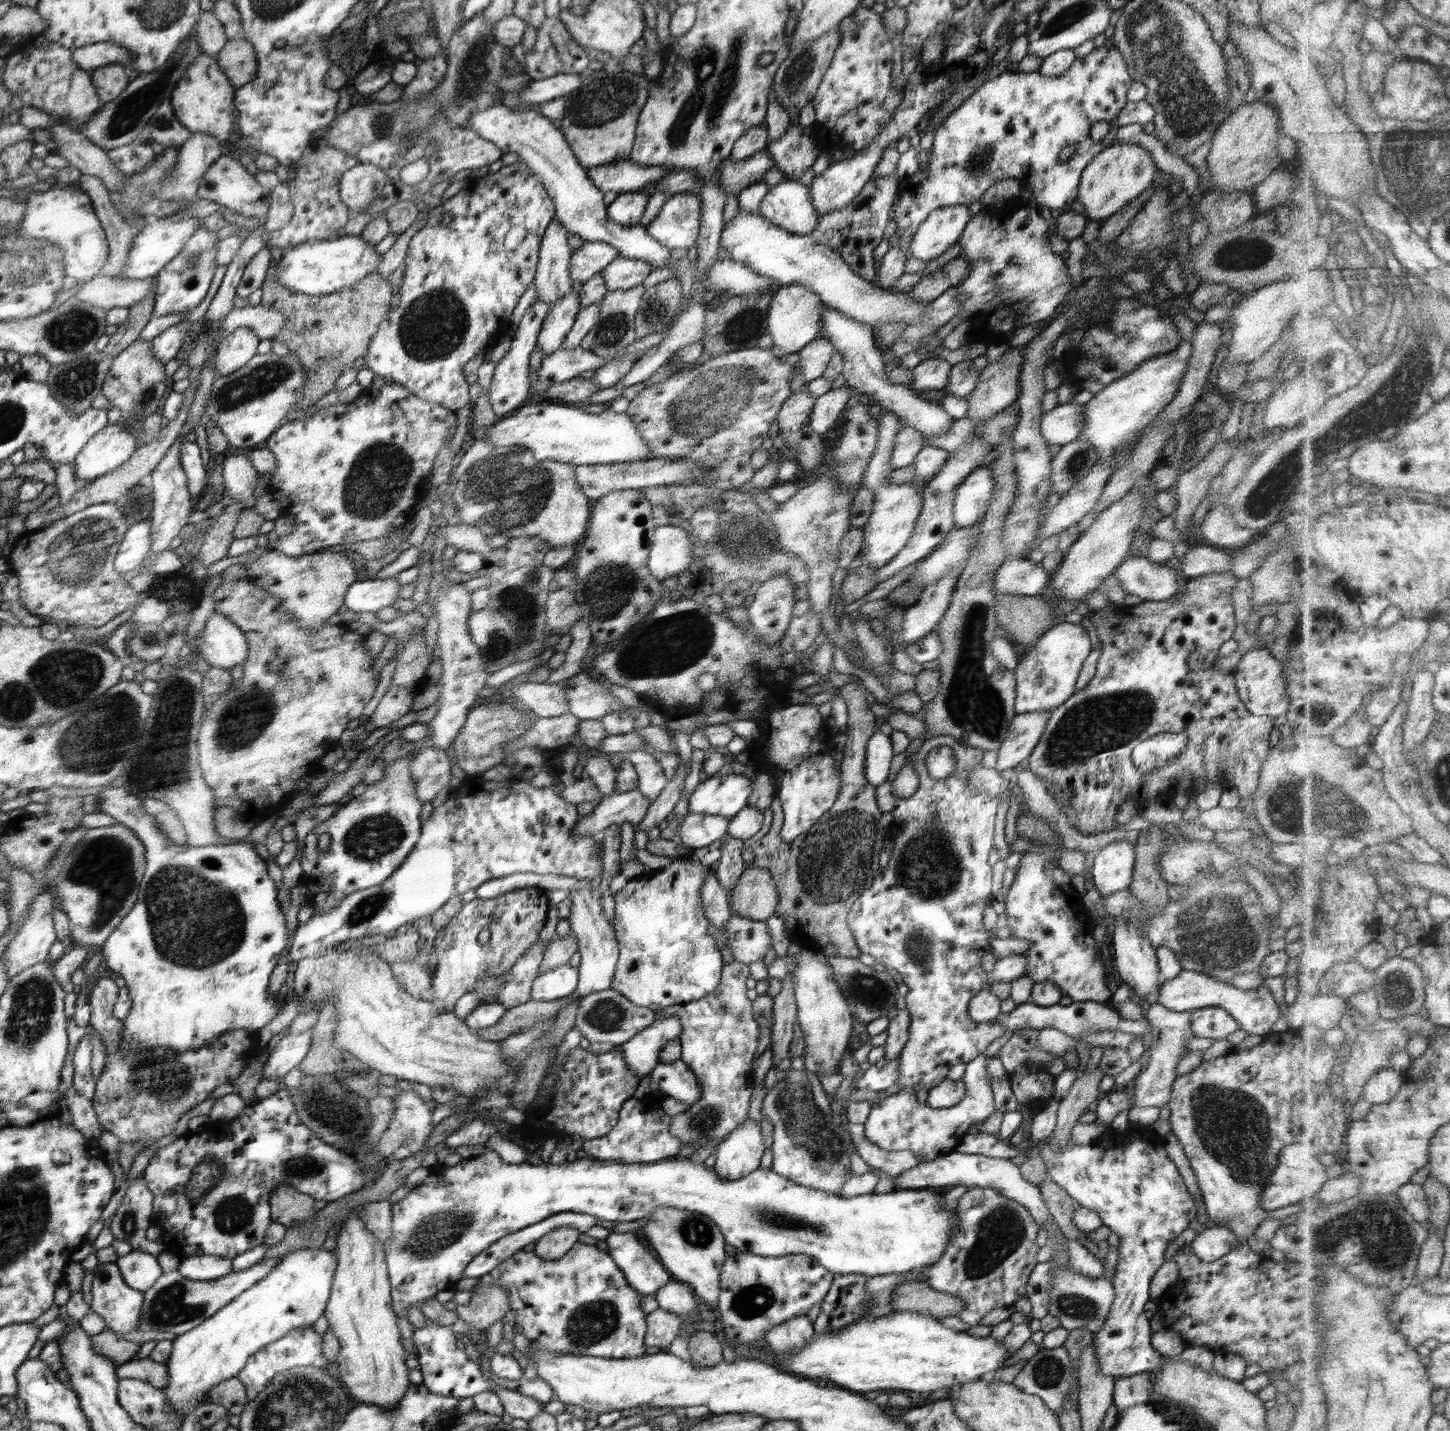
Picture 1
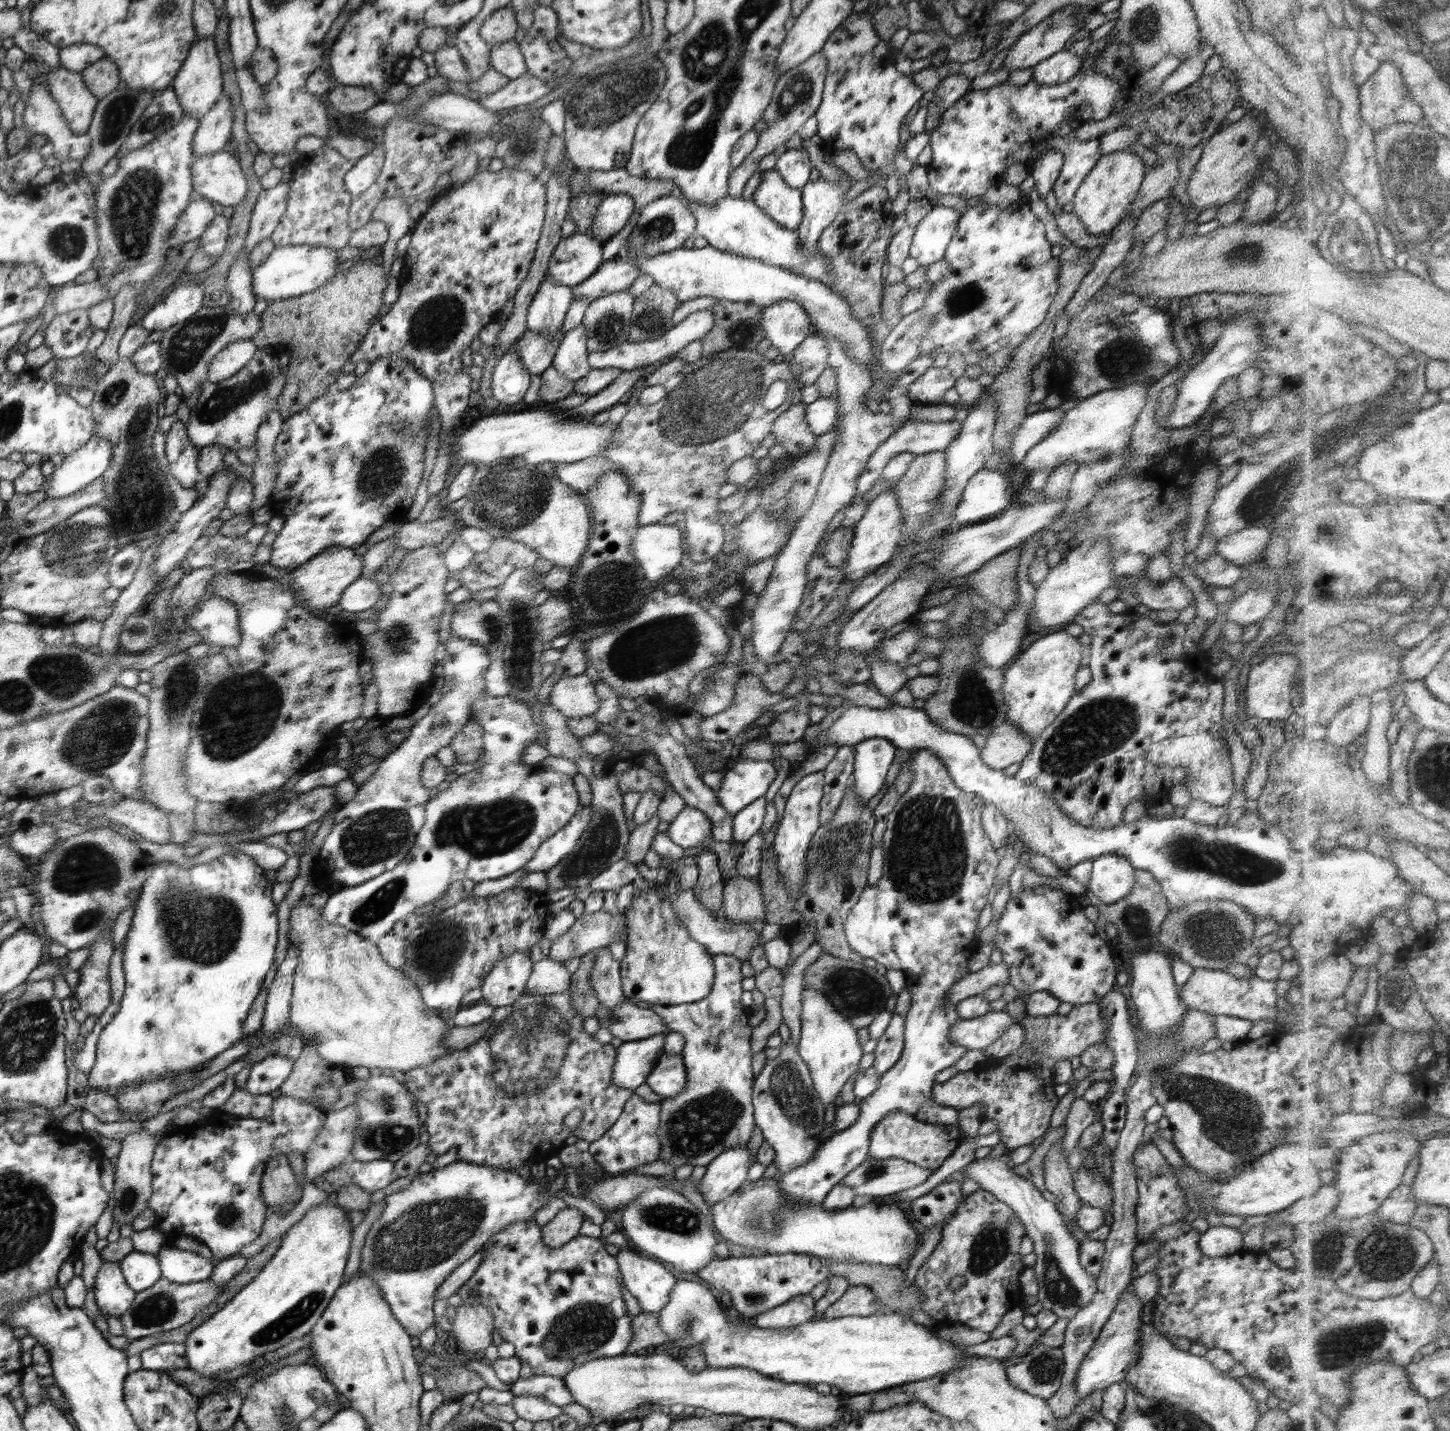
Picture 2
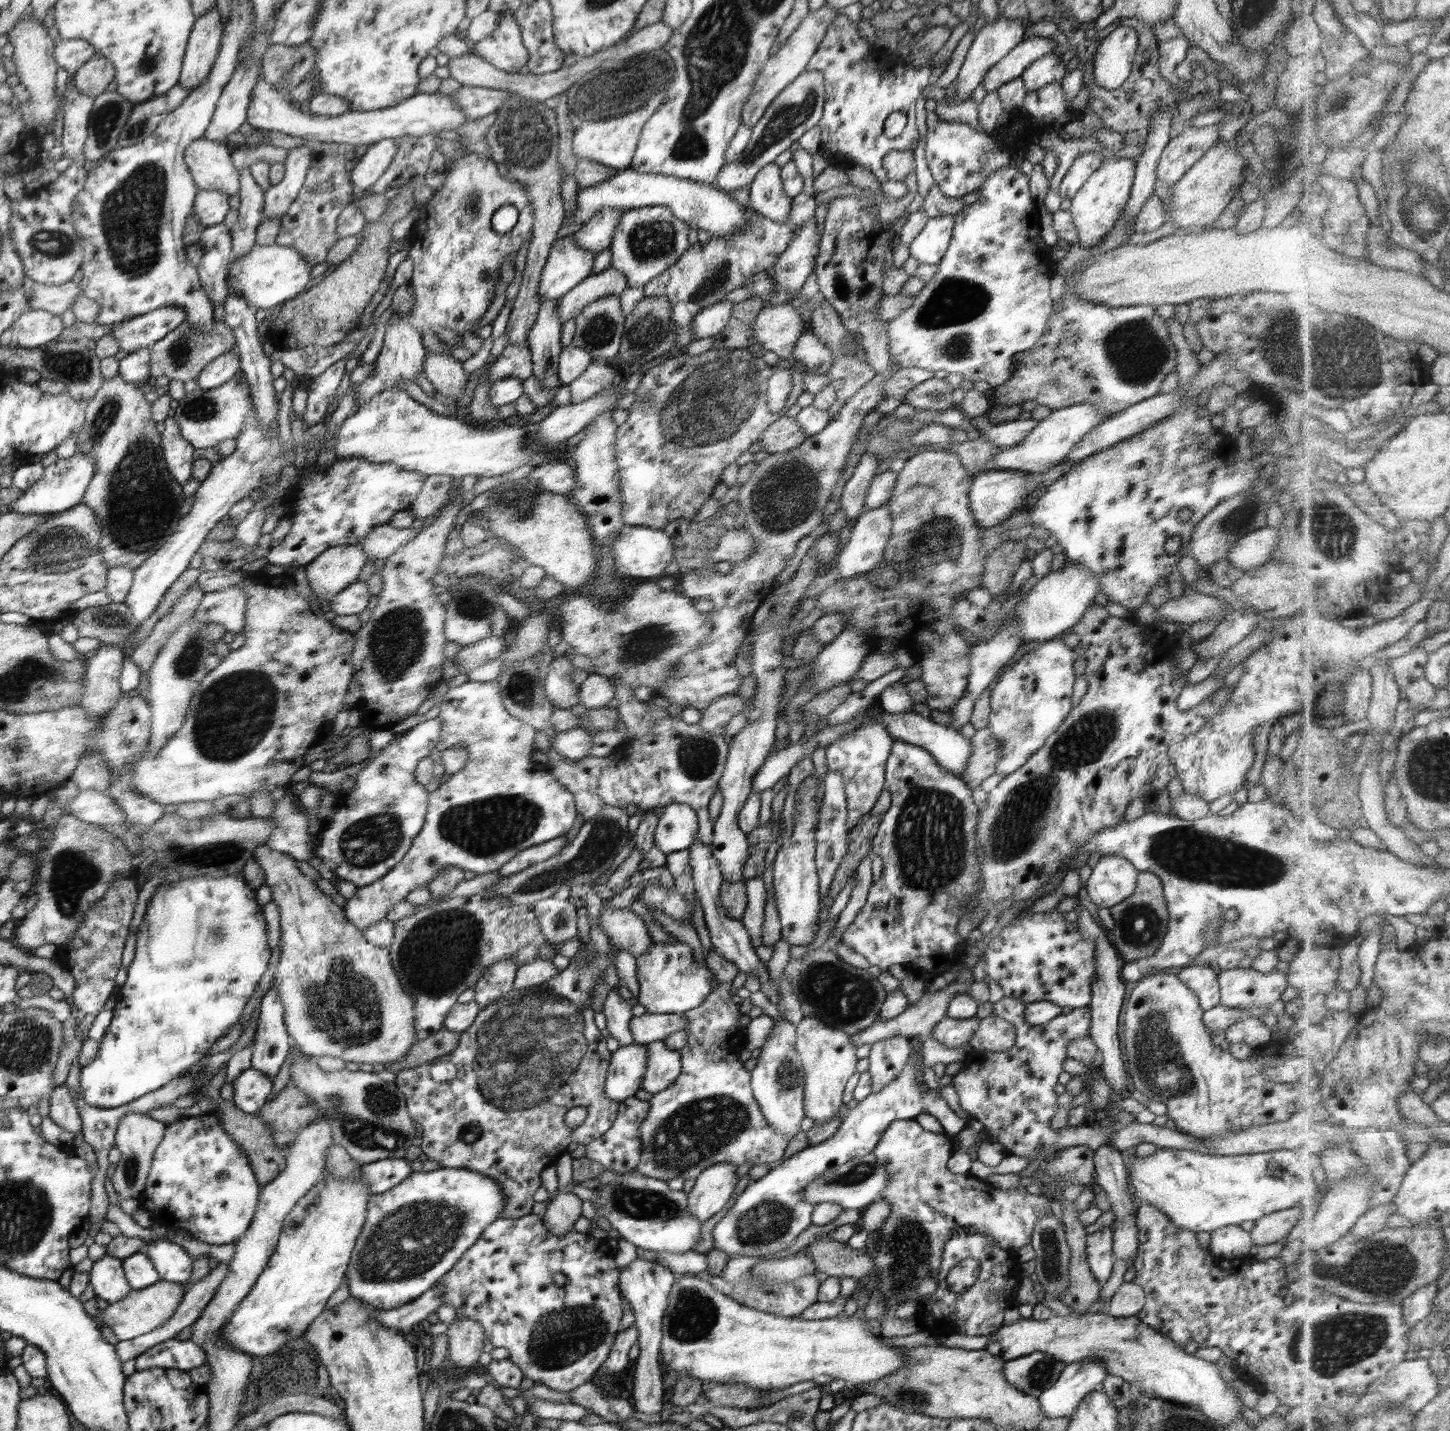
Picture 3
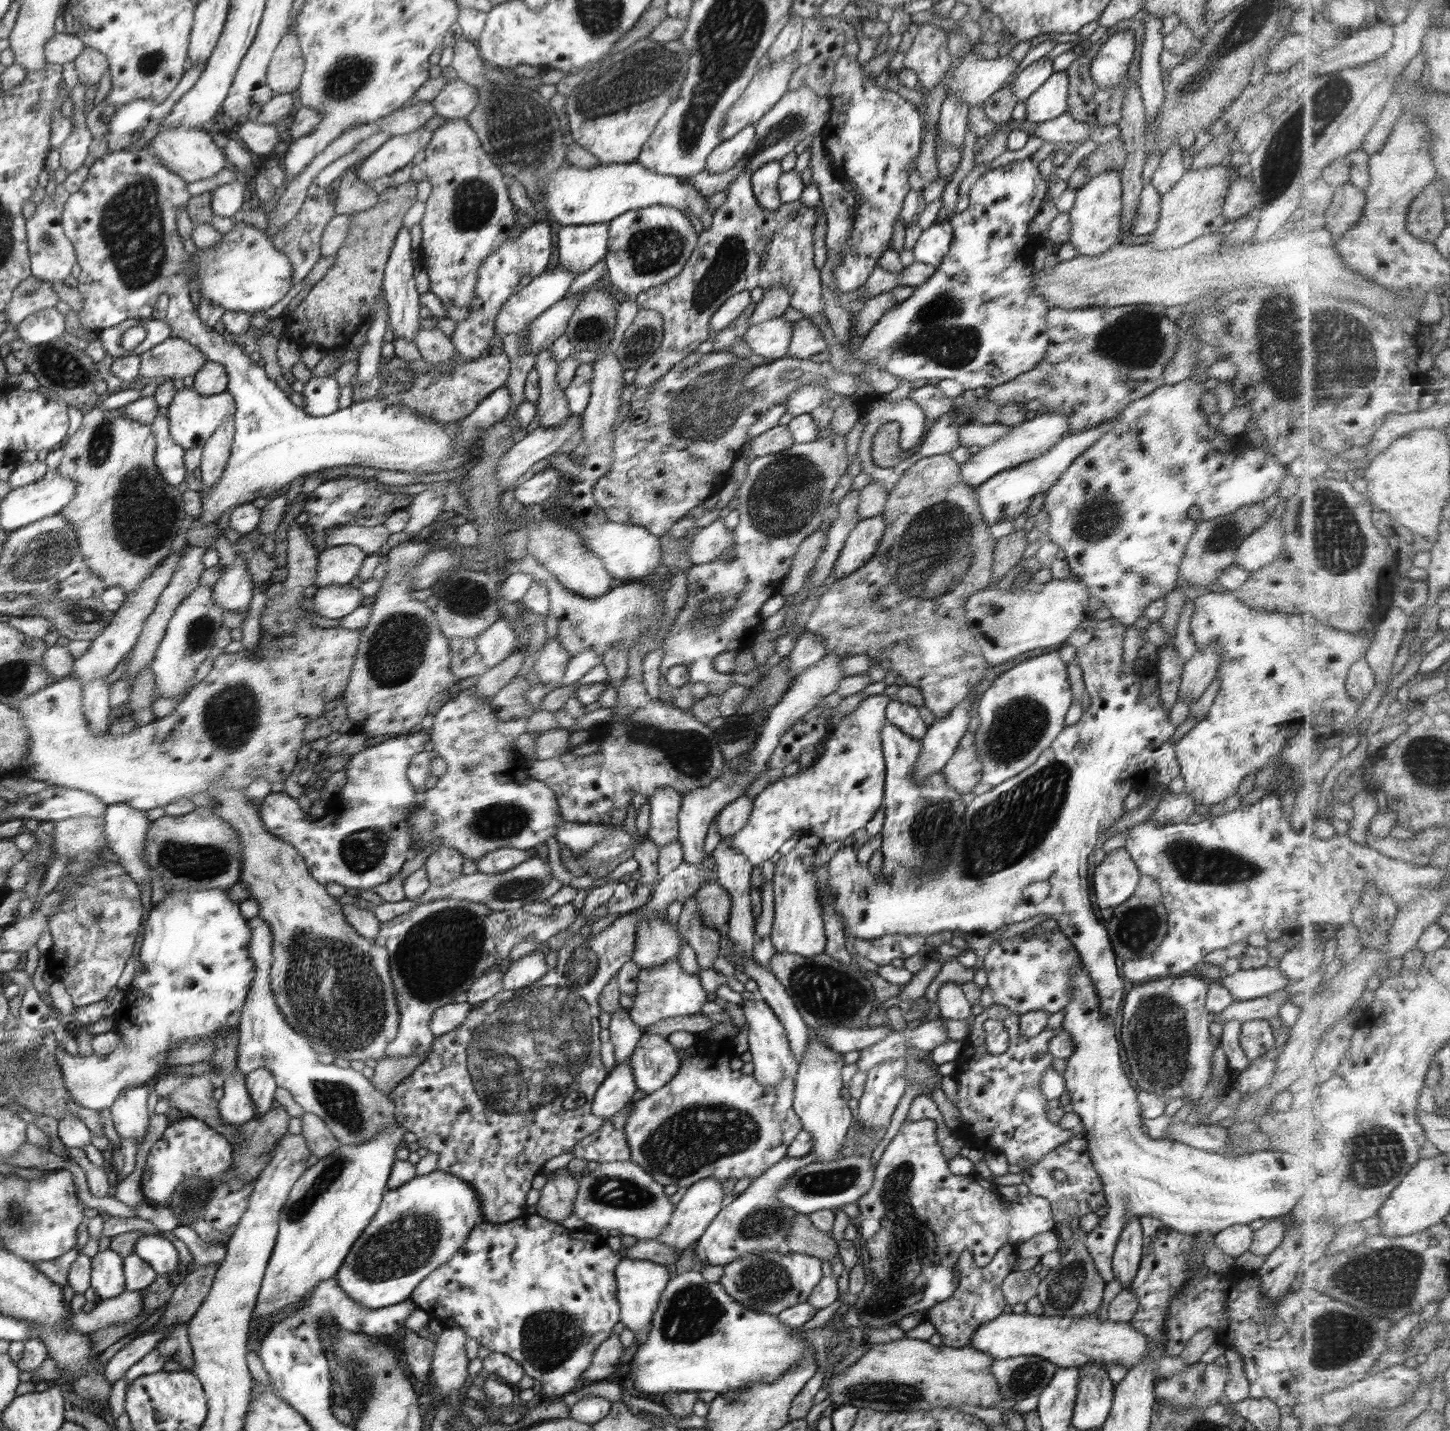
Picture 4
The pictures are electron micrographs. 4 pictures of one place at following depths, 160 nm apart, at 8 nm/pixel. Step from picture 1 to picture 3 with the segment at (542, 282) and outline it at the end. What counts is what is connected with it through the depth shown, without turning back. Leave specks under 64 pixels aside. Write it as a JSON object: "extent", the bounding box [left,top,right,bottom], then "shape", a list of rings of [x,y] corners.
{"extent":[527,298,563,390],"shape":[[[559,298],[544,301],[539,308],[535,325],[528,333],[527,345],[531,350],[533,375],[548,390],[560,387],[558,376],[559,356],[563,349],[561,343],[561,320],[558,314]]]}

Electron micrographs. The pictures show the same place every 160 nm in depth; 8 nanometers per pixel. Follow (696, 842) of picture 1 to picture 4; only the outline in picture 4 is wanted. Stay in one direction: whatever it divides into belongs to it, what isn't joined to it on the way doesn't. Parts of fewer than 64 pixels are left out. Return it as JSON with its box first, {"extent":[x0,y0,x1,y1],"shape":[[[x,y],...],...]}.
{"extent":[646,786,681,848],"shape":[[[665,786],[659,788],[648,800],[650,827],[646,835],[654,844],[662,848],[678,838],[681,794],[671,786]]]}

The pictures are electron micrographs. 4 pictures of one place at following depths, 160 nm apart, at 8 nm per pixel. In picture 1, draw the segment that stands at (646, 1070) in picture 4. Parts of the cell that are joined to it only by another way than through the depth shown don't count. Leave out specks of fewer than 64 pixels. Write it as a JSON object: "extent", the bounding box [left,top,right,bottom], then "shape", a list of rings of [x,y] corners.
{"extent":[650,1058,702,1104],"shape":[[[680,1058],[676,1062],[658,1063],[650,1073],[654,1090],[661,1090],[668,1097],[686,1104],[696,1104],[702,1089],[693,1070]]]}

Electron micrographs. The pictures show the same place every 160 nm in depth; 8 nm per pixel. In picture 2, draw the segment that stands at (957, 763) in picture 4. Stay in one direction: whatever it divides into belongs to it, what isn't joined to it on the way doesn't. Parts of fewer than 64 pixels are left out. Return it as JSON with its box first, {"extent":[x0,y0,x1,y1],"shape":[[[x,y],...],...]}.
{"extent":[980,721,1033,770],"shape":[[[1004,721],[987,736],[980,756],[990,768],[1004,770],[1014,762],[1021,762],[1033,746],[1033,740],[1021,733],[1016,723]]]}

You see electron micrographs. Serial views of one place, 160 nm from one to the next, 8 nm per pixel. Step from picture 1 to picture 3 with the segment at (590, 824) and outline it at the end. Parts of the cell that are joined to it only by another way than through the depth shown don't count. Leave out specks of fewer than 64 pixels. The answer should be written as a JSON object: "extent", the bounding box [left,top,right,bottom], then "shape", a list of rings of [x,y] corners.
{"extent":[496,835,568,877],"shape":[[[566,835],[553,838],[548,842],[531,846],[526,850],[521,850],[514,858],[508,863],[504,863],[504,866],[498,868],[496,871],[502,877],[512,876],[520,871],[524,871],[524,868],[528,868],[534,864],[538,865],[540,862],[546,860],[550,861],[550,858],[556,856],[568,843]]]}

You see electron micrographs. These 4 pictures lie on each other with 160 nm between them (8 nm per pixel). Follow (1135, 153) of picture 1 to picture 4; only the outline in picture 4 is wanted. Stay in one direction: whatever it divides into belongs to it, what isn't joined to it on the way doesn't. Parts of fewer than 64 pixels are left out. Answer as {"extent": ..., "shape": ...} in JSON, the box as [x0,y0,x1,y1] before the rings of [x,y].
{"extent":[1068,171,1122,257],"shape":[[[1106,171],[1092,177],[1077,190],[1075,202],[1068,212],[1071,222],[1070,242],[1080,255],[1086,257],[1099,257],[1111,246],[1120,243],[1122,185],[1121,171]]]}

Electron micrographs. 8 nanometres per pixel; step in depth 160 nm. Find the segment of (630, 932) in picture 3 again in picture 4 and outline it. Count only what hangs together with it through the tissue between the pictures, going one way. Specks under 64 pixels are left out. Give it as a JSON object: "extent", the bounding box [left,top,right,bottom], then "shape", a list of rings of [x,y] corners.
{"extent":[634,918,682,969],"shape":[[[648,918],[636,923],[636,942],[634,942],[634,961],[640,969],[664,964],[668,959],[678,958],[682,935],[676,924],[657,918]]]}

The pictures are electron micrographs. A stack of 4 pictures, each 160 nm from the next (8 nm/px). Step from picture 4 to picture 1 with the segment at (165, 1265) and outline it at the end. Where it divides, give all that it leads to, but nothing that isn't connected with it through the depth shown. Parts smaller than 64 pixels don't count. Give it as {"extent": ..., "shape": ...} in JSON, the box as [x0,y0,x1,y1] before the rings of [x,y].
{"extent":[176,1254,233,1281],"shape":[[[203,1254],[181,1259],[176,1270],[190,1280],[215,1281],[218,1278],[226,1277],[233,1271],[232,1261],[233,1259]]]}

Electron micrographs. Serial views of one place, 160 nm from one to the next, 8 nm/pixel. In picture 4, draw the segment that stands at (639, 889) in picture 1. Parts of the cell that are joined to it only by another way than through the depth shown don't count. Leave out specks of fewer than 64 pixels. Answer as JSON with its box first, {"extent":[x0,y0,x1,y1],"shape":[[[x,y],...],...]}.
{"extent":[628,958,708,1032],"shape":[[[678,958],[668,959],[664,964],[652,966],[649,969],[640,969],[637,982],[634,1004],[632,1009],[628,1010],[628,1014],[630,1020],[643,1032],[650,1025],[656,1025],[668,1018],[698,1014],[707,1003],[708,994],[702,987],[700,977],[696,973],[688,974],[684,971]]]}

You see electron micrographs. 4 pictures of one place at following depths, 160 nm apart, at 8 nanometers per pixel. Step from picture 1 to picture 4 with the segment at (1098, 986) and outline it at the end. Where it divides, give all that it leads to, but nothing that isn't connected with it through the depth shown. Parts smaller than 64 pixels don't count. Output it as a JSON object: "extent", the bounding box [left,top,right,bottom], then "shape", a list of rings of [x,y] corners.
{"extent":[983,928,1079,1014],"shape":[[[1058,928],[1036,930],[993,942],[983,958],[987,985],[992,989],[996,1006],[1006,1006],[1012,1013],[1044,1012],[1054,1014],[1063,1010],[1072,996],[1071,972],[1079,966],[1078,952]]]}

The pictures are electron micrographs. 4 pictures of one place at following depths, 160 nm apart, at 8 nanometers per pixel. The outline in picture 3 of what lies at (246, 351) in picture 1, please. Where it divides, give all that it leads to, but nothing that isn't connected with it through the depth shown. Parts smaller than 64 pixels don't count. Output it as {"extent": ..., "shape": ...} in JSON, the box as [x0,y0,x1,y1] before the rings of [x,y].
{"extent":[196,353,242,389],"shape":[[[224,353],[207,364],[207,367],[198,375],[196,382],[200,389],[215,389],[232,381],[232,378],[240,374],[241,369],[242,363],[236,354]]]}

